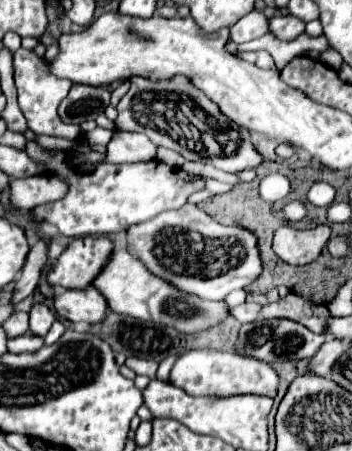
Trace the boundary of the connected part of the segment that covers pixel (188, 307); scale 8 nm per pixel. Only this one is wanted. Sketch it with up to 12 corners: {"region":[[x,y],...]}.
{"region":[[116,246],[92,286],[116,314],[192,334],[228,314]]}

